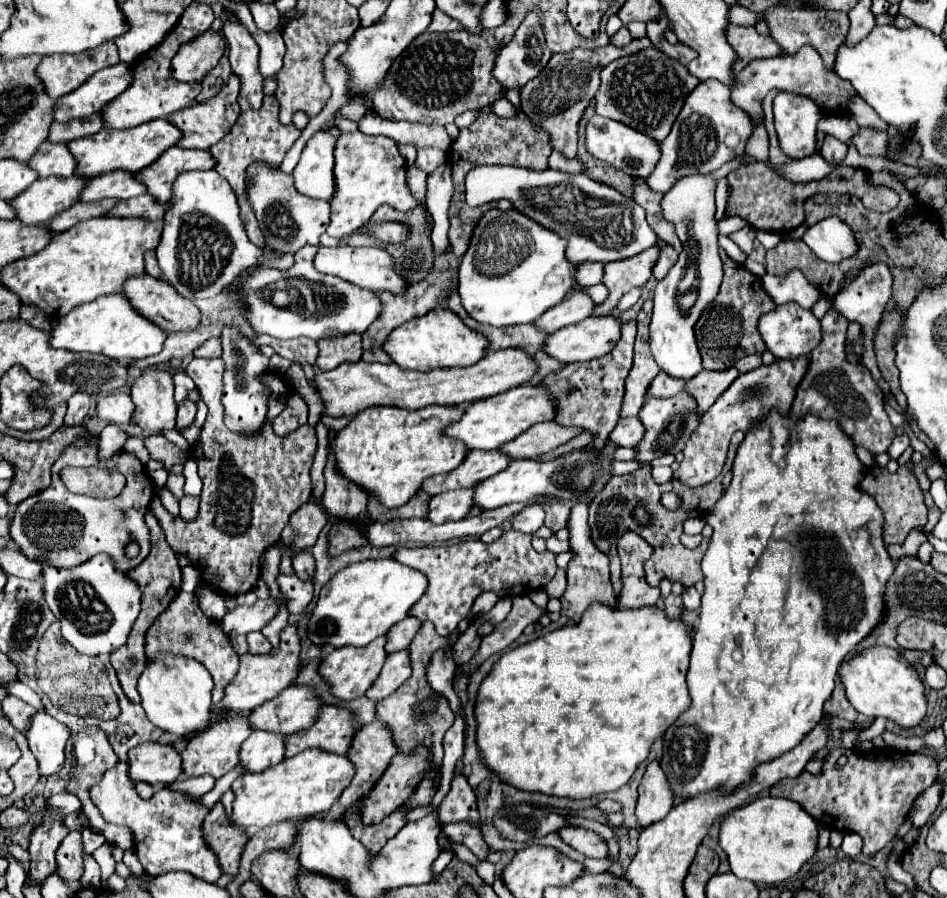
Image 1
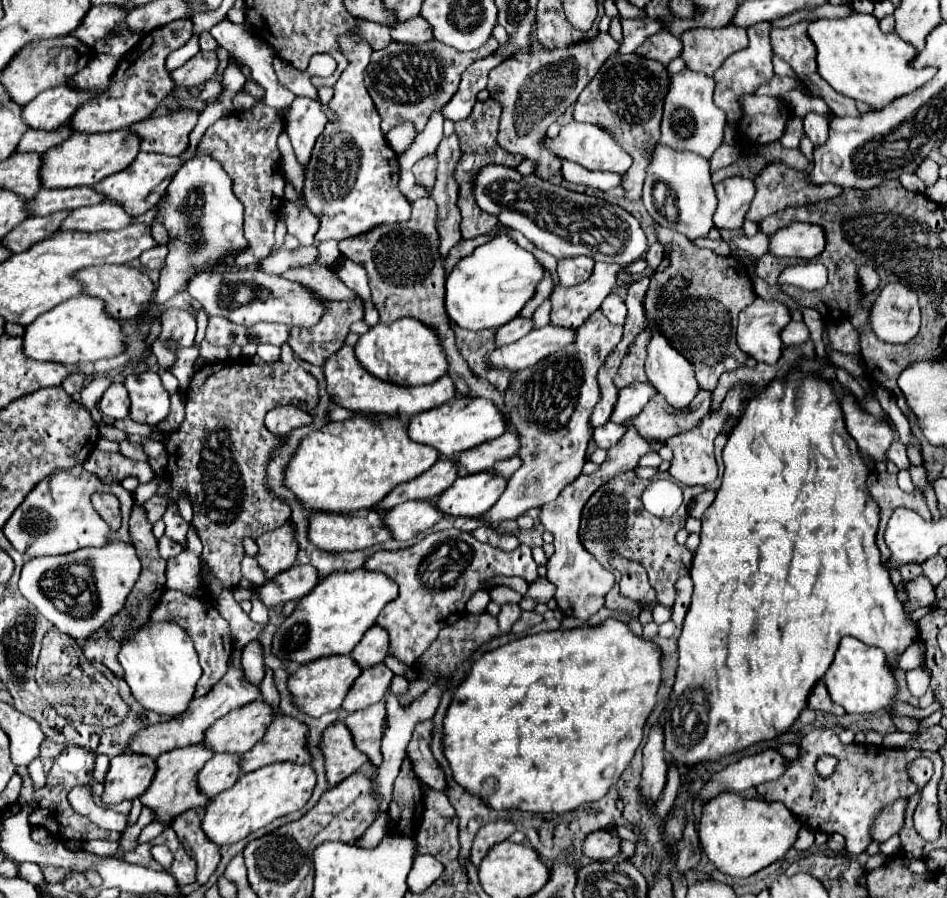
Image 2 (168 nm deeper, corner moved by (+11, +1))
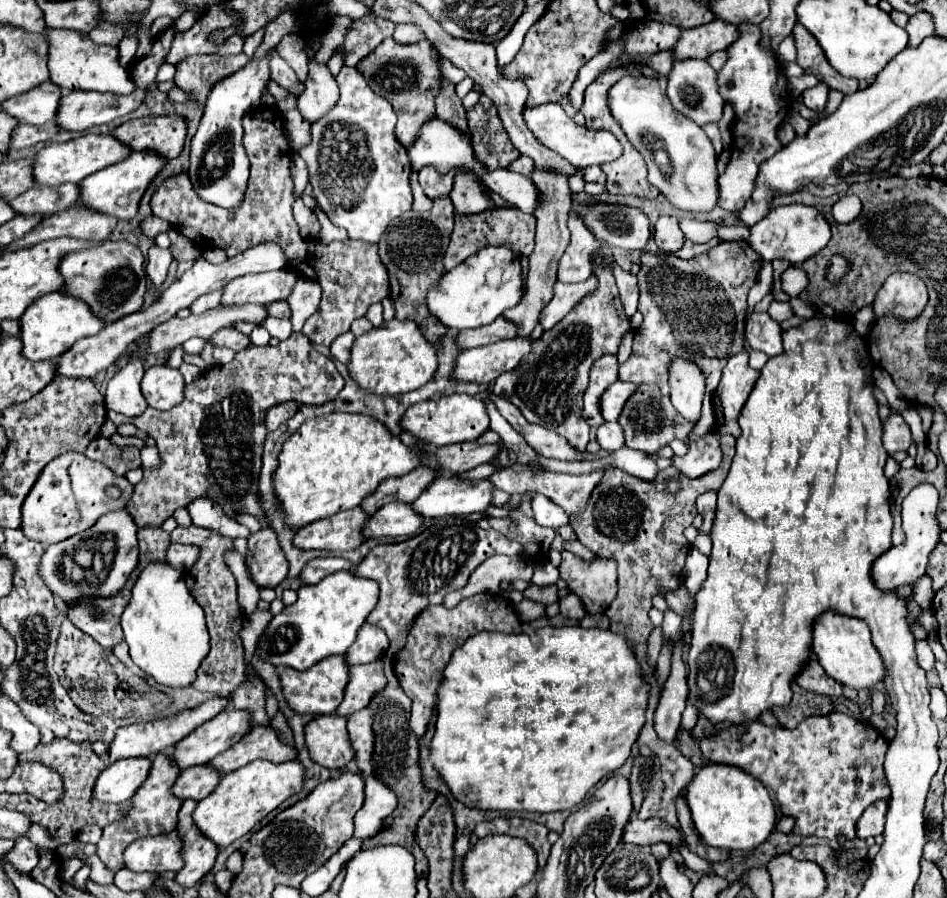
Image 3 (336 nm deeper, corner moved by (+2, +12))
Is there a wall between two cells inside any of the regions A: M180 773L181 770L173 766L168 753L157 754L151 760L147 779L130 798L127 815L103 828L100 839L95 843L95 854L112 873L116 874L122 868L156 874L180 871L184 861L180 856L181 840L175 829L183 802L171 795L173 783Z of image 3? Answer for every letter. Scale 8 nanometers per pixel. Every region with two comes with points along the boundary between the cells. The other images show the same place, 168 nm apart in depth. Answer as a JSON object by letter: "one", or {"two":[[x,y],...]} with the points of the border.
{"A":{"two":[[175,830],[166,834],[143,837],[133,841],[122,853],[125,867]]}}

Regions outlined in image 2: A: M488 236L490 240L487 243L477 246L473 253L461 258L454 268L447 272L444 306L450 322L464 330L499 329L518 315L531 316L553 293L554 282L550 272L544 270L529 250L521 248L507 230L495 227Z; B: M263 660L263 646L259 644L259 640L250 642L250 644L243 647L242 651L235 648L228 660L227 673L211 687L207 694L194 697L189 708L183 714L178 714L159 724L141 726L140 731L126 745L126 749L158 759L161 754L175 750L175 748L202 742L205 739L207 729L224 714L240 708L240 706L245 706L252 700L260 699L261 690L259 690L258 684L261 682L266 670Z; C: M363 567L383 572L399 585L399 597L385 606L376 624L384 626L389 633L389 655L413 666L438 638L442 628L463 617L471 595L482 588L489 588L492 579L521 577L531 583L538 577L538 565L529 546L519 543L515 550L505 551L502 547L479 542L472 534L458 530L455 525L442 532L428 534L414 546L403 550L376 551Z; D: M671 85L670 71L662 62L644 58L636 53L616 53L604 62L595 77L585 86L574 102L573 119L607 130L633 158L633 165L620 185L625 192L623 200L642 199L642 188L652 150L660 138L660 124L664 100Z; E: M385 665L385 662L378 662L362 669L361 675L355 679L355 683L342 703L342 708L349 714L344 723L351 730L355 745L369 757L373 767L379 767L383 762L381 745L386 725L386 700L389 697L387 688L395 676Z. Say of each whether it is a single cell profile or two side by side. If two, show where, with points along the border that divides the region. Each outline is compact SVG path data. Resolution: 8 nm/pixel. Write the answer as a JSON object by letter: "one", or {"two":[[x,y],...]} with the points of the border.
{"A":{"two":[[545,271],[535,289],[534,295],[521,310],[520,314]]},"B":{"two":[[242,651],[242,669],[257,684]]},"C":"one","D":"one","E":{"two":[[386,692],[375,703],[352,711],[349,714]]}}

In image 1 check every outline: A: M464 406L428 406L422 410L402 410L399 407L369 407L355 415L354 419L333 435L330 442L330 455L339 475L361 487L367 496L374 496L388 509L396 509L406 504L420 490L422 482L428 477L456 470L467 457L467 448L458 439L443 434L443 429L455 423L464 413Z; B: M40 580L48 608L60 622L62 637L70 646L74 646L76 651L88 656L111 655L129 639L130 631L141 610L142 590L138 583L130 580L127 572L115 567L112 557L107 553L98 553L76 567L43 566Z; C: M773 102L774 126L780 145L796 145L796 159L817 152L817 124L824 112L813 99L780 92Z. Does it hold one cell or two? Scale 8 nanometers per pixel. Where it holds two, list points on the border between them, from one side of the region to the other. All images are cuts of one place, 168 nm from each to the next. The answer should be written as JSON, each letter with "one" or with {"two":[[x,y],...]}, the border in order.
{"A":"one","B":"one","C":"one"}

